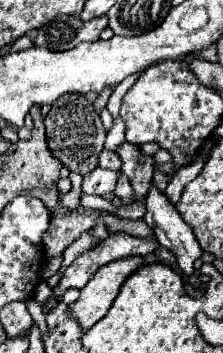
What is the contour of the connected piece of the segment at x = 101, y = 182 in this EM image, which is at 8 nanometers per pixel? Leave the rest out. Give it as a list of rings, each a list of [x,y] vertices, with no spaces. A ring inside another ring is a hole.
[[[96,168],[94,172],[90,172],[84,182],[82,182],[82,192],[84,194],[96,194],[96,196],[104,196],[114,192],[119,178],[117,171]]]

